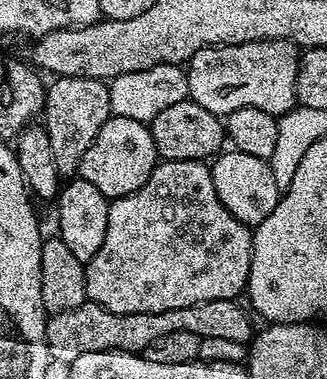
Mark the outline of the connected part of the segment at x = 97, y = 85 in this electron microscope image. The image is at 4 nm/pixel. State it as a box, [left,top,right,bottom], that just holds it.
[42,77,113,179]

